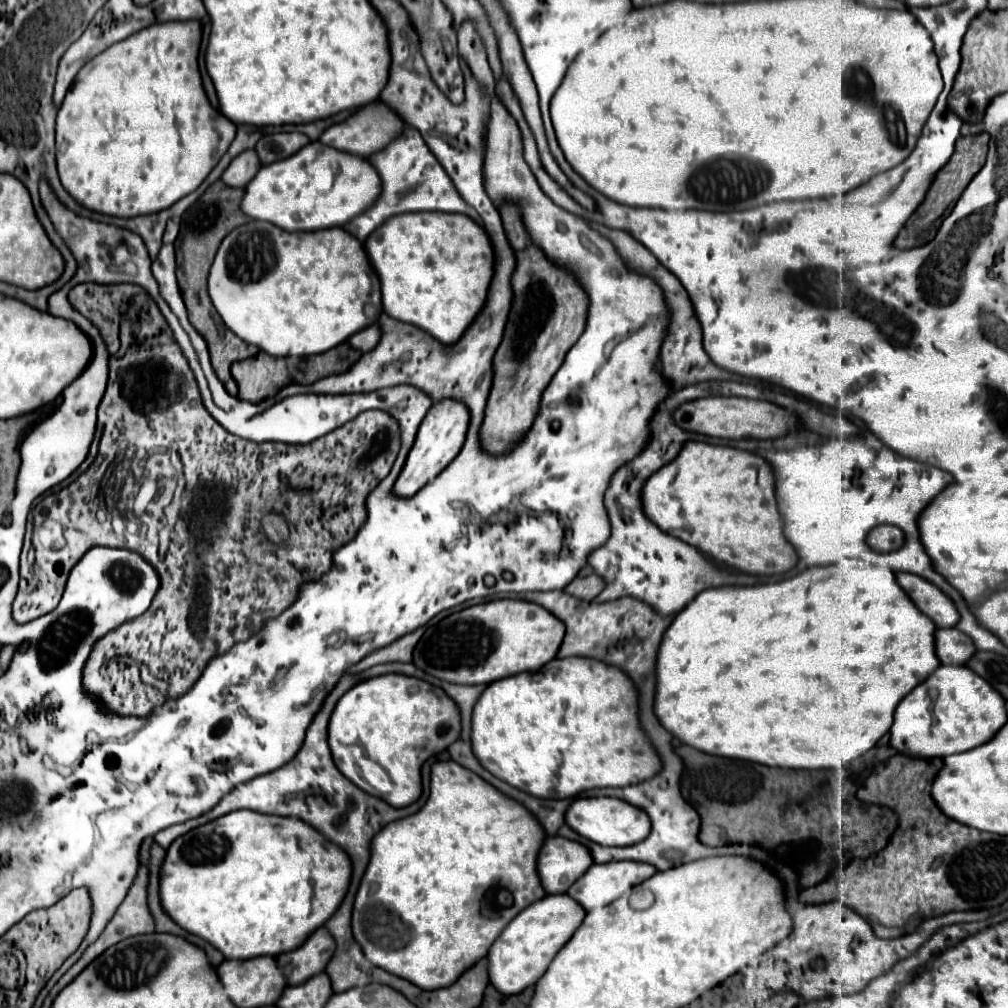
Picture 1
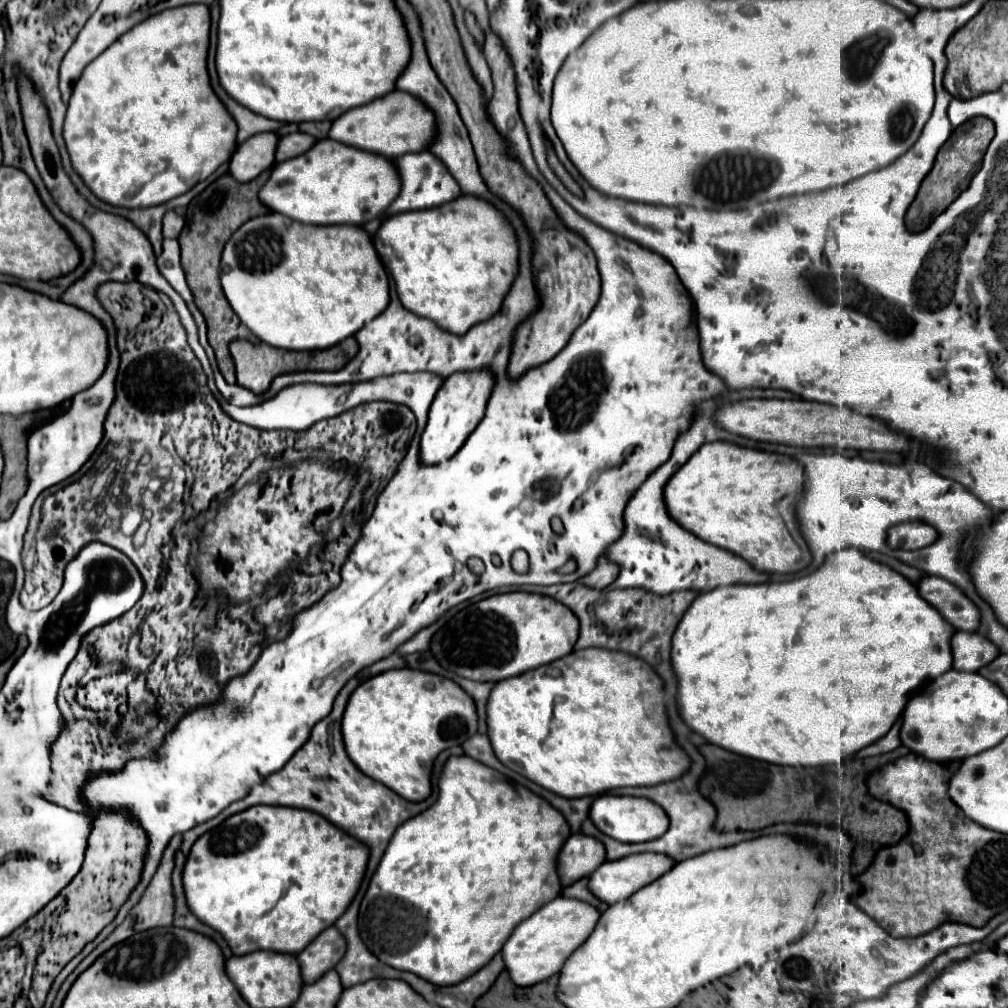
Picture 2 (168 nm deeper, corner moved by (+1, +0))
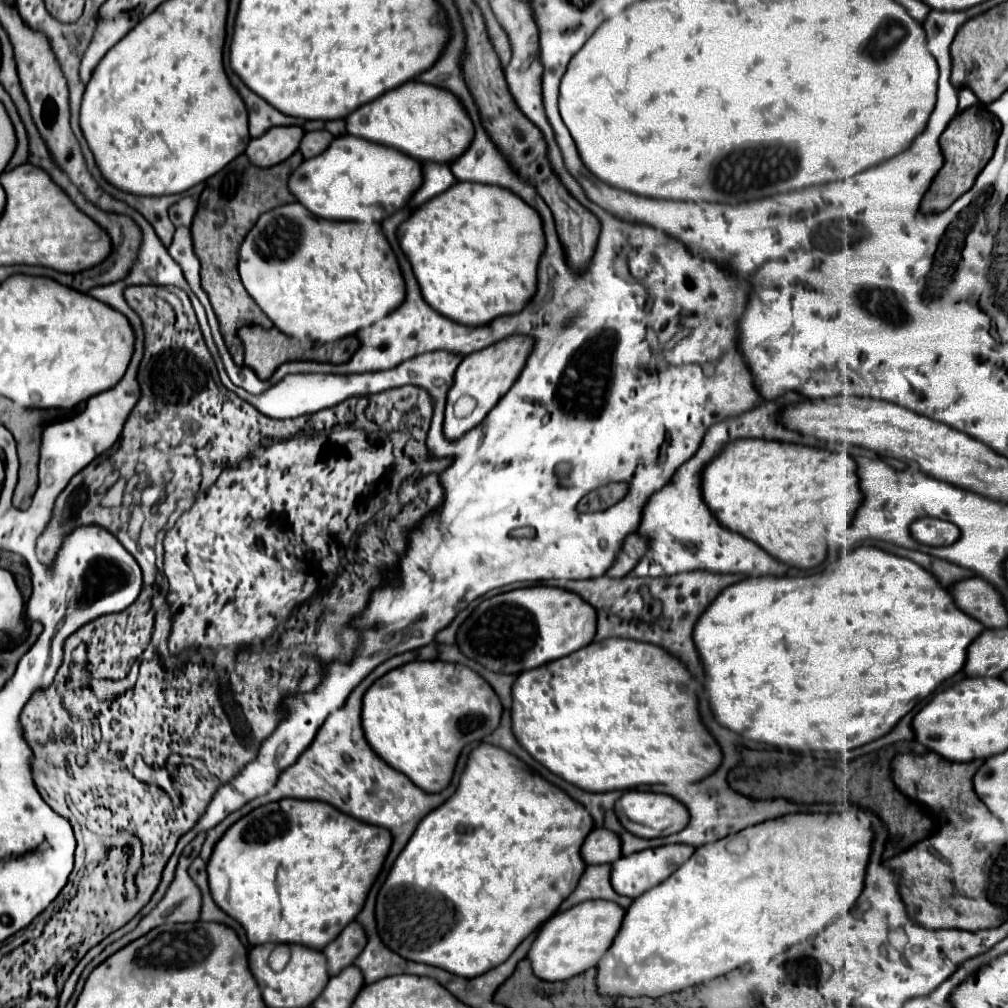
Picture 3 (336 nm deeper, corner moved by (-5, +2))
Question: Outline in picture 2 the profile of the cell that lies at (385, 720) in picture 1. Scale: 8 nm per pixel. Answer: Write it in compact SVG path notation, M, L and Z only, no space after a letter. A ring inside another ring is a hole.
M408 667L380 673L358 685L342 715L342 739L350 761L406 801L424 801L430 795L430 767L436 755L464 743L476 727L474 703L454 681Z

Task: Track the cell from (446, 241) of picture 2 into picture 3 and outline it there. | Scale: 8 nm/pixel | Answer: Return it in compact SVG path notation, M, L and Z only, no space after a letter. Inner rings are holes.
M454 183L438 197L418 207L398 229L400 247L412 263L426 303L462 325L486 325L500 315L518 313L536 291L538 263L546 247L538 211L508 189L482 183Z

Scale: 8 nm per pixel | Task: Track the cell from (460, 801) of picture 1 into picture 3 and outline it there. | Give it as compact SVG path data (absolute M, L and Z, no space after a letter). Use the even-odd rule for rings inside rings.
M480 743L480 747L476 747L470 753L468 765L460 777L460 785L458 785L456 793L446 803L442 803L438 809L430 811L418 823L414 837L410 837L408 845L402 849L402 853L394 861L390 875L378 893L376 921L378 921L378 933L380 933L382 941L392 951L396 951L398 955L402 955L410 961L442 967L460 977L478 977L478 975L498 967L502 961L506 961L510 957L510 953L514 953L516 945L522 943L528 935L532 935L550 915L554 915L556 909L560 907L560 903L576 889L576 885L586 869L586 863L580 855L580 847L582 847L586 835L592 831L592 827L594 827L594 821L592 821L588 809L584 809L584 805L574 801L560 787L550 785L544 777L534 773L524 761L520 761L516 755L508 753L506 749L490 745L490 743Z

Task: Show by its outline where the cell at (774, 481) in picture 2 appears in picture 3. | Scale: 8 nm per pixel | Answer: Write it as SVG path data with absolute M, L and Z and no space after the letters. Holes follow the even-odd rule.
M738 439L726 445L726 449L706 465L702 473L702 493L710 511L724 527L742 533L772 557L800 569L818 567L826 559L828 525L838 515L852 517L862 503L858 465L852 455L846 451L832 453L826 449L766 439Z

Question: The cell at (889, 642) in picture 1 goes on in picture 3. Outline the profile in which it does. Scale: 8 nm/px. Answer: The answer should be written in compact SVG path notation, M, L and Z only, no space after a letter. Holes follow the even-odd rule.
M856 547L854 551L844 553L836 563L828 565L822 573L816 573L816 575L748 577L740 583L726 587L716 597L716 601L708 607L708 611L698 619L698 623L694 627L694 643L704 661L708 699L710 699L710 707L714 709L716 721L720 725L744 735L746 739L776 745L776 747L798 749L798 751L844 753L844 751L856 749L860 745L866 745L866 743L890 733L892 727L906 713L910 713L922 699L926 699L930 693L934 693L942 685L942 681L954 677L966 663L968 645L984 629L986 627L980 621L976 621L974 617L960 611L956 607L952 593L948 593L948 589L918 563L898 557L898 555L890 555L876 547Z

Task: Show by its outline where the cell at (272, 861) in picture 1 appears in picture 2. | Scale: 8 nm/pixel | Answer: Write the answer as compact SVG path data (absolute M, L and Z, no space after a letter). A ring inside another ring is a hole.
M256 805L256 807L250 807L242 813L236 813L236 815L228 817L216 829L208 831L202 837L196 839L196 843L192 845L192 849L188 853L184 869L182 869L182 885L184 885L184 895L186 895L188 909L194 913L194 917L200 923L204 923L204 925L212 927L214 931L218 931L228 941L234 955L248 955L248 953L260 951L260 949L298 955L320 931L324 931L324 927L334 925L336 919L346 911L346 907L350 905L350 901L354 899L354 895L360 887L360 881L362 881L364 871L366 871L366 863L368 863L368 849L360 841L356 841L354 837L346 835L344 831L340 831L338 827L334 827L332 823L322 819L322 815L312 813L312 811L304 811L304 809Z

